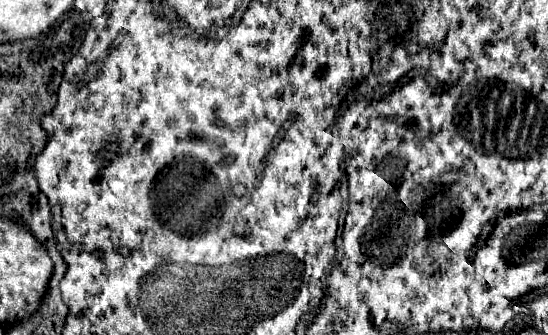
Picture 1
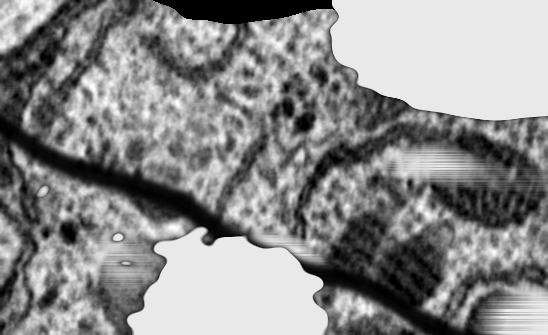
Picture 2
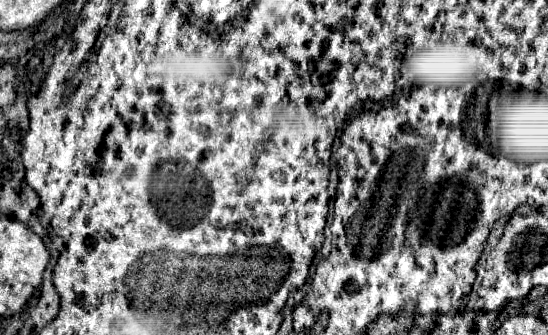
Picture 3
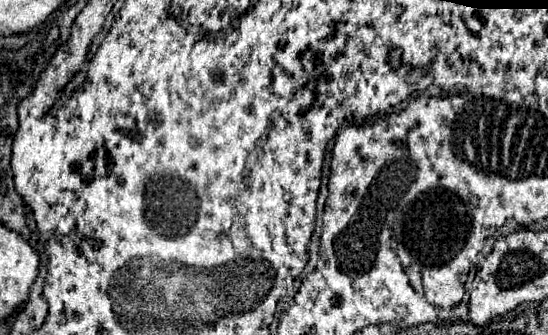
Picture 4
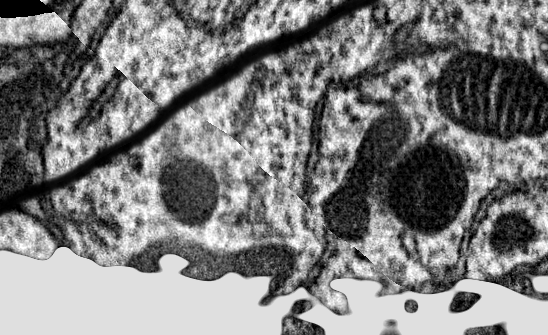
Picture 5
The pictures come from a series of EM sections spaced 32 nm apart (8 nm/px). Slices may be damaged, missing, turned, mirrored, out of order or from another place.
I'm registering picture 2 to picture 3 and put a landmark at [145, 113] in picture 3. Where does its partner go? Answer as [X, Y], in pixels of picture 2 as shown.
[117, 150]

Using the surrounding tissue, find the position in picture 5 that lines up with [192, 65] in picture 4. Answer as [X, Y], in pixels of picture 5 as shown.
[196, 65]

